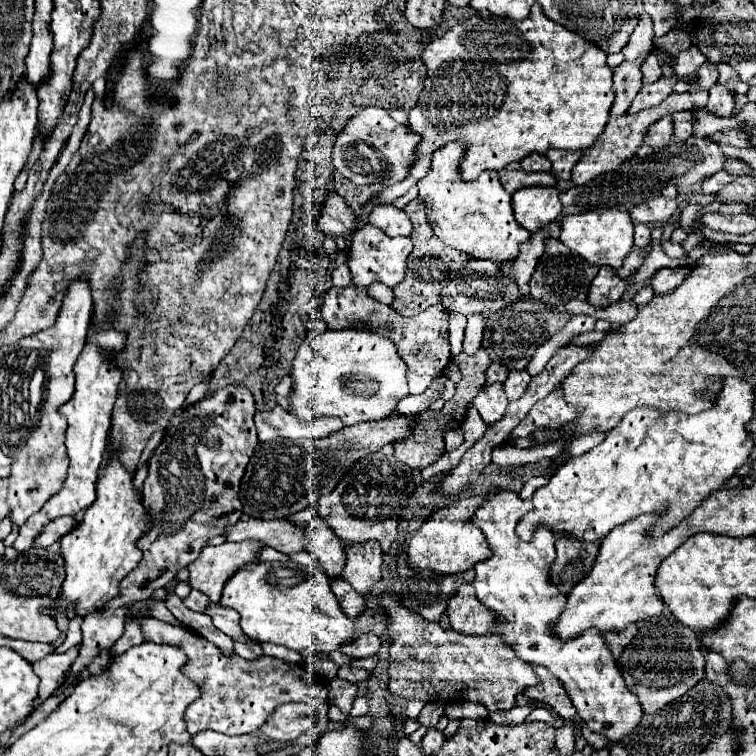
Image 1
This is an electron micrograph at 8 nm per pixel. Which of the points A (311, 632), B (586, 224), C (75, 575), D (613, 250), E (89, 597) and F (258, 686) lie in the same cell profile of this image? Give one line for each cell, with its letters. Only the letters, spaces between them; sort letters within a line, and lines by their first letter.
A
B D
C E
F

